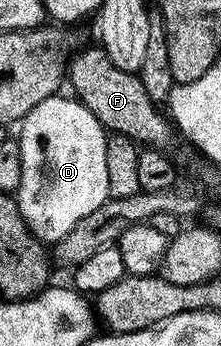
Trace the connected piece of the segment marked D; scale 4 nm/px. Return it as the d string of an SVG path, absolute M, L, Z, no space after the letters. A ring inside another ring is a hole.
M55 95L38 105L23 119L19 137L23 157L23 180L16 195L25 222L44 244L56 244L82 220L98 211L110 199L108 188L108 132L77 99Z

